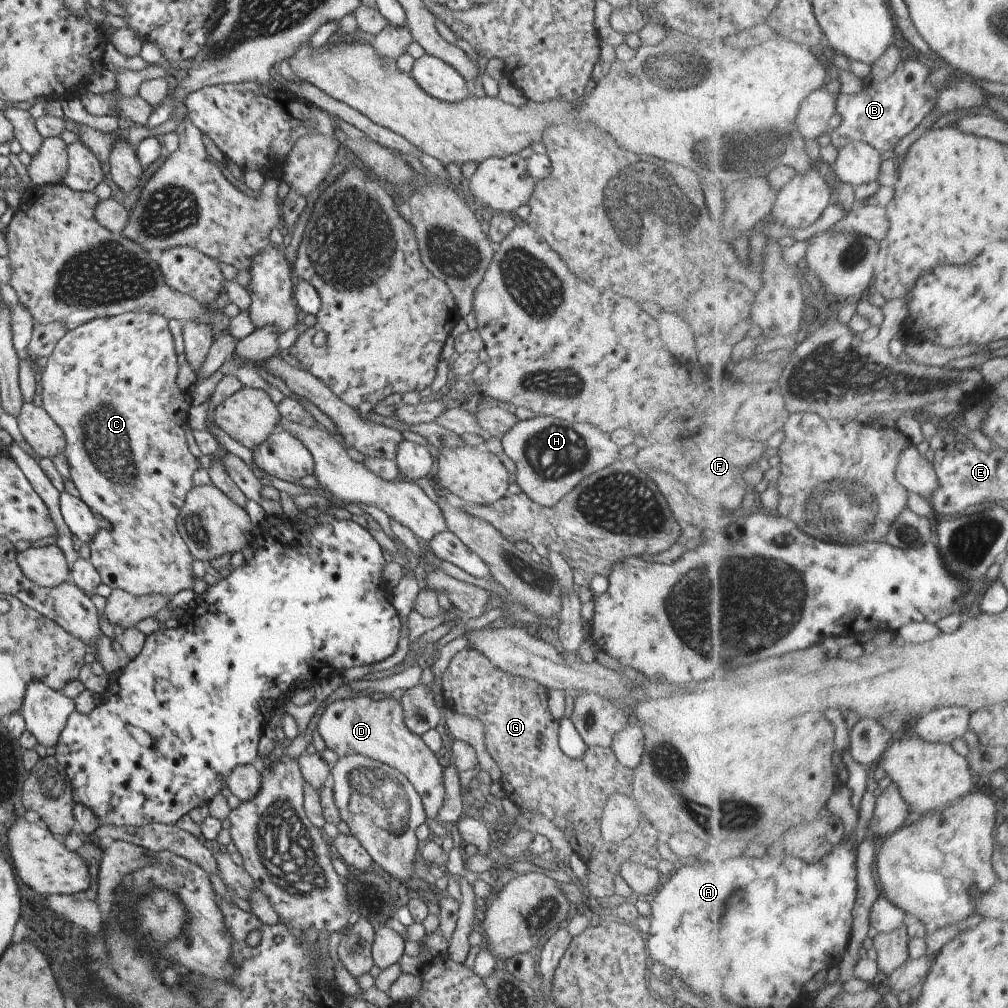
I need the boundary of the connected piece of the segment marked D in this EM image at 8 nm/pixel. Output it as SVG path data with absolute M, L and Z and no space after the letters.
M362 692L355 693L346 699L327 702L318 720L316 730L324 742L325 749L334 752L338 757L361 755L397 769L419 794L424 815L433 822L444 826L452 837L453 846L459 849L460 835L457 826L437 820L437 812L445 798L443 778L441 777L444 764L441 764L442 762L434 755L435 753L423 743L421 737L411 732L404 724L403 711L399 701L394 700L390 695Z

